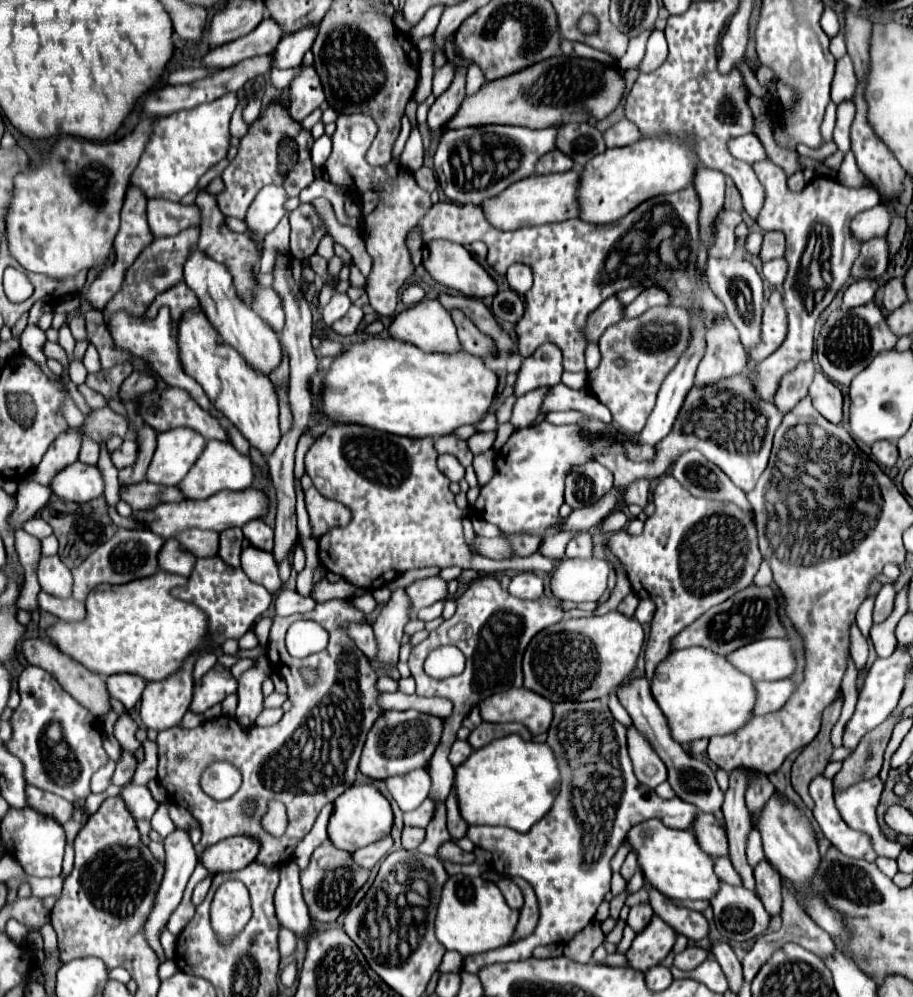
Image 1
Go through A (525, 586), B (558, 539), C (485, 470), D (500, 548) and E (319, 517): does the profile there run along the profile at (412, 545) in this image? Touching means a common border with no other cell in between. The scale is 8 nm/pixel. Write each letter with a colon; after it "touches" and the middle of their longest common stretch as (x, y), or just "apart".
A: touches (523, 571)
B: touches (546, 556)
C: apart
D: touches (488, 556)
E: touches (337, 501)

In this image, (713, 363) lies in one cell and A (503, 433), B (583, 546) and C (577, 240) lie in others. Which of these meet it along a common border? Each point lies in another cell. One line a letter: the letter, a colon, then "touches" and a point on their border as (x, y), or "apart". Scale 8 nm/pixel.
A: apart
B: apart
C: touches (715, 319)

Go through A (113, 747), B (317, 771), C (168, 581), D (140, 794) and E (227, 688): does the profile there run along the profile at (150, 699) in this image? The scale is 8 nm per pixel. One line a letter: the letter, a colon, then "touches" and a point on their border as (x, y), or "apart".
A: apart
B: touches (167, 728)
C: touches (179, 668)
D: apart
E: touches (191, 696)

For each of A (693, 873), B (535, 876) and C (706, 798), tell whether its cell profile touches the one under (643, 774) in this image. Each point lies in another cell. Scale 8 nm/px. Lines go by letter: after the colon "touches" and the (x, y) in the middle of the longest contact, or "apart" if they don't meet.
A: apart
B: touches (632, 764)
C: touches (653, 750)

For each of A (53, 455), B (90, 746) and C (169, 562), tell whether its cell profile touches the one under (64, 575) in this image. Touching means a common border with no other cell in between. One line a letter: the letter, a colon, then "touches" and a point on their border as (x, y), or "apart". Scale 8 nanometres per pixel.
A: apart
B: apart
C: apart

